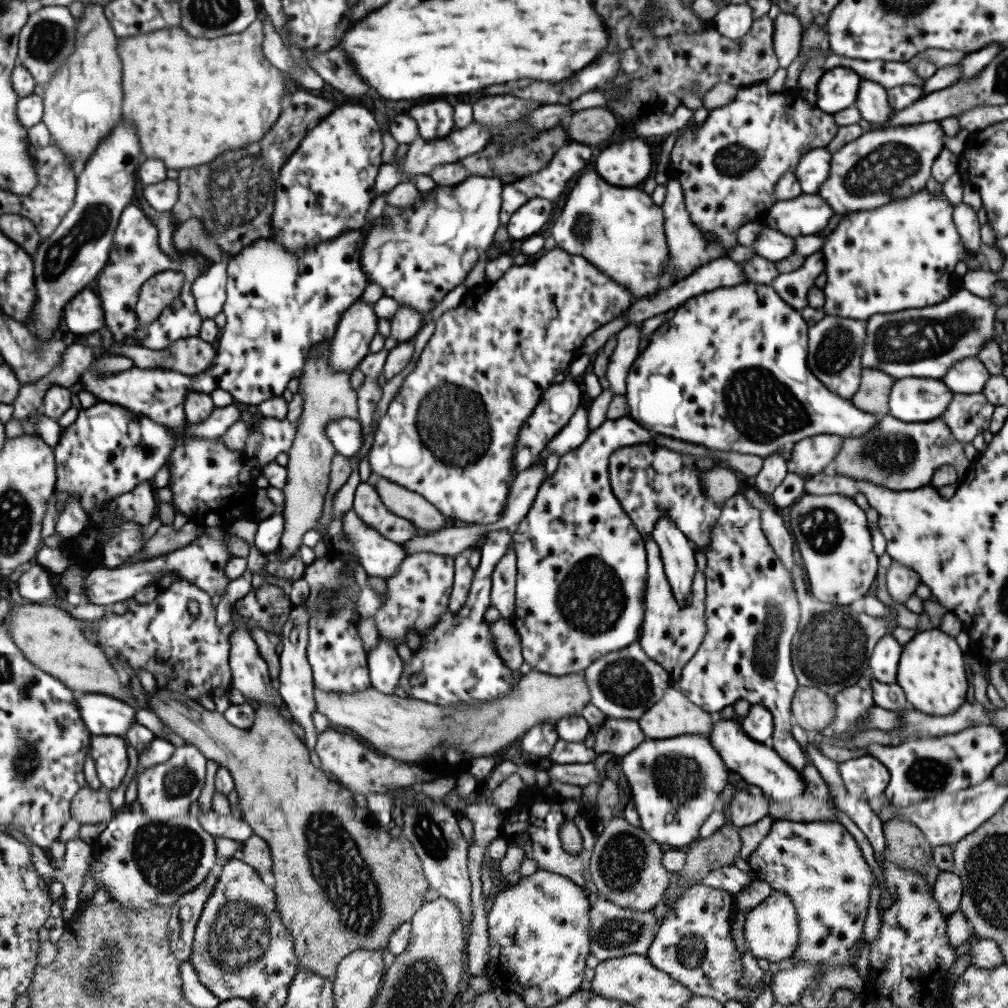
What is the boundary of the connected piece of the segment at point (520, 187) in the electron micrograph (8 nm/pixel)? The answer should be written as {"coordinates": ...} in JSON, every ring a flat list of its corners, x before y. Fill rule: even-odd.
{"coordinates":[[568,140,563,146,559,147,559,150,555,151,551,161,547,163,547,167,543,167,543,170,539,170,539,173,521,177,504,184,501,192,498,226,506,227,511,214,533,198,553,201,559,197,565,190,565,186,569,184,569,180,579,176,581,170,587,168,587,162,591,160,591,149,592,147,589,145,582,145,581,143]]}

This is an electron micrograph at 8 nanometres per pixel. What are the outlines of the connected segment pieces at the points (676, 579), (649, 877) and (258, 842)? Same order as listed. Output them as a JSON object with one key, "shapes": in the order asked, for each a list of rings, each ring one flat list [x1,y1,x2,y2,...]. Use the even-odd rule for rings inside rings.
{"shapes":[[[659,515,651,529,650,537,660,550,662,567,669,581,670,591,677,604,684,608,684,602,691,596,691,578,696,568,695,548,665,515]],[[610,816,609,822,605,824,601,833,594,839,594,847,590,854,588,866,590,879,597,888,599,897,614,902,624,909,636,911,647,911,657,906,666,892,671,875,671,872,665,870,661,864,664,849,664,846,649,838,641,827,628,824,622,817]],[[252,834,242,842,242,856,239,860,247,863,258,874,258,877,268,886,273,887,272,860,267,843]]]}

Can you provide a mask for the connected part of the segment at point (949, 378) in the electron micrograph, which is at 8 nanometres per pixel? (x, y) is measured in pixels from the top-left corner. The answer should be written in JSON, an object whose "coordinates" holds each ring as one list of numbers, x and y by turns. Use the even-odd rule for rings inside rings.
{"coordinates":[[969,356,954,362,946,375,943,384,951,392,959,394,981,393,981,389,990,374,977,357]]}

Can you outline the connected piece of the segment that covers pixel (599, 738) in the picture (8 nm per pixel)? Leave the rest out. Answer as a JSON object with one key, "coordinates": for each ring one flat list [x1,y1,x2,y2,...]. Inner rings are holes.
{"coordinates":[[605,718,603,723,592,729,591,746,596,756,610,752,614,756,627,754,637,743,645,739,638,723,631,719]]}

